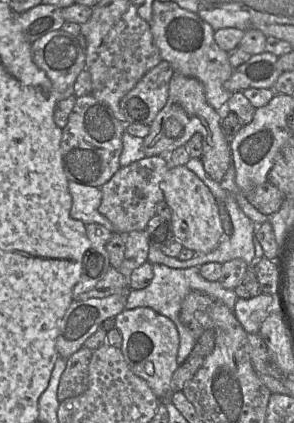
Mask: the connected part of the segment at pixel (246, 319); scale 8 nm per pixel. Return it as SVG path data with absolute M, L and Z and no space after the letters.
M261 293L250 299L238 298L234 314L248 334L259 333L261 323L270 311L277 308L276 295Z

